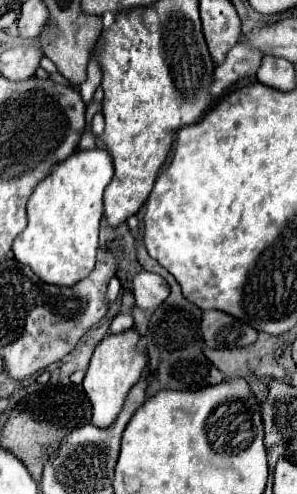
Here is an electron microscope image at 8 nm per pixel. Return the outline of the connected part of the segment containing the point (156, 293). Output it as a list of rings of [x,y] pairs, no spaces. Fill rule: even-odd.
[[[141,271],[133,277],[133,297],[137,307],[153,309],[169,297],[169,285],[161,275]]]

